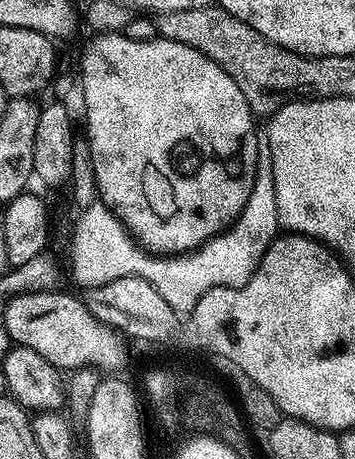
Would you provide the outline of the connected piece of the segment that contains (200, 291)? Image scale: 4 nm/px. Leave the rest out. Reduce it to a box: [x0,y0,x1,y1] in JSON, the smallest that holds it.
[73,135,280,313]

